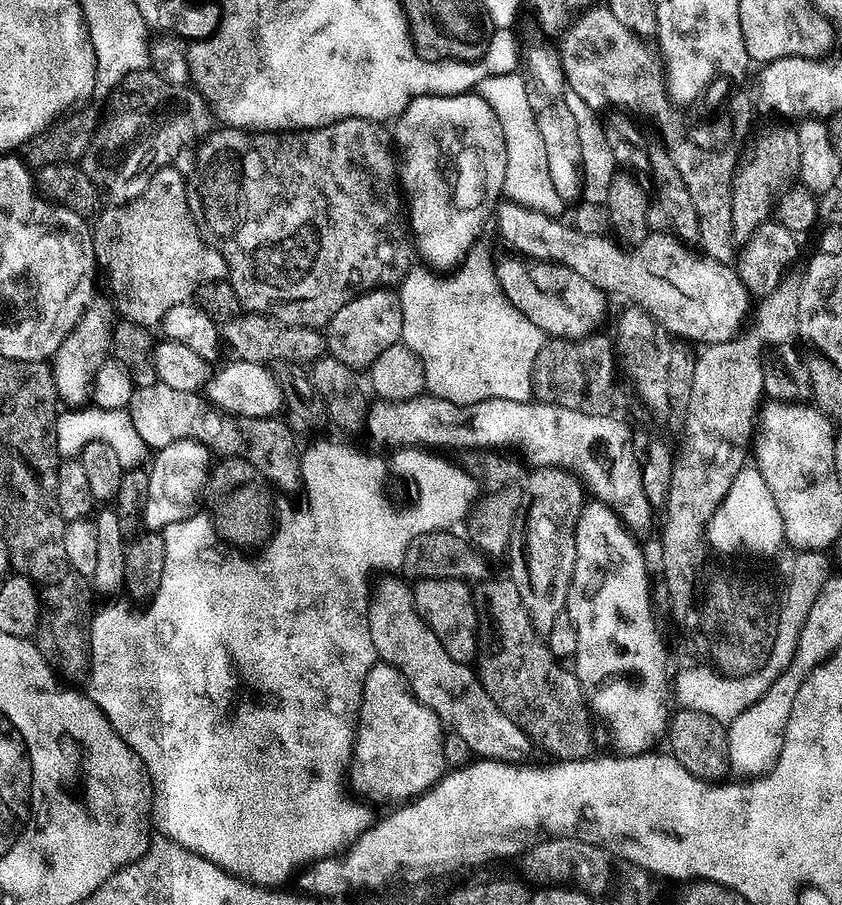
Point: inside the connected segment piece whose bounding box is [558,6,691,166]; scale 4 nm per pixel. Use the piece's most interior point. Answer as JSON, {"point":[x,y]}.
{"point":[598,47]}

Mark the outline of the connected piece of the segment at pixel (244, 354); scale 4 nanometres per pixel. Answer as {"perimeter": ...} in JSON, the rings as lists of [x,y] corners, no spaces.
{"perimeter":[[[241,314],[226,322],[220,328],[220,338],[223,347],[232,351],[232,360],[245,360],[265,366],[272,366],[277,361],[308,366],[328,351],[328,341],[321,329],[282,324],[279,320],[273,320],[271,316],[259,314]]]}

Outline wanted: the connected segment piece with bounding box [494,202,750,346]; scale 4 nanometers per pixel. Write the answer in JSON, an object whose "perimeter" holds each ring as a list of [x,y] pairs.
{"perimeter":[[[511,202],[497,203],[494,208],[494,224],[496,220],[496,228],[500,231],[500,236],[513,248],[513,253],[519,254],[521,257],[527,258],[532,262],[547,262],[549,264],[561,264],[570,270],[574,270],[574,274],[582,274],[582,278],[586,278],[586,282],[594,282],[594,286],[598,286],[601,292],[611,294],[613,292],[616,296],[621,296],[622,299],[628,300],[624,302],[631,302],[639,308],[644,308],[655,318],[657,324],[664,329],[665,332],[671,334],[673,337],[681,336],[684,340],[697,340],[700,346],[709,344],[726,344],[735,341],[735,336],[739,334],[740,327],[744,324],[744,319],[749,319],[750,306],[748,310],[748,300],[750,301],[750,294],[746,290],[746,286],[740,280],[740,276],[736,273],[735,267],[731,263],[723,264],[717,260],[710,260],[703,255],[697,254],[694,256],[689,247],[686,247],[681,241],[677,240],[675,236],[669,234],[667,231],[649,231],[648,236],[642,243],[636,247],[621,246],[615,239],[609,238],[607,235],[603,236],[587,236],[582,234],[582,230],[572,227],[571,223],[562,222],[563,219],[557,218],[555,215],[548,215],[540,213],[536,209],[527,208],[524,205],[513,204]]]}

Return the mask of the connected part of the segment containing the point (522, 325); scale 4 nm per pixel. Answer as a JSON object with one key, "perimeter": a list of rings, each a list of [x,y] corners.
{"perimeter":[[[484,256],[471,257],[472,268],[460,266],[451,274],[441,274],[428,266],[408,269],[398,285],[402,306],[401,341],[422,362],[424,387],[431,395],[451,404],[478,404],[483,400],[513,400],[519,404],[531,401],[534,358],[542,350],[545,335],[534,322],[512,309],[496,283],[494,264]]]}

